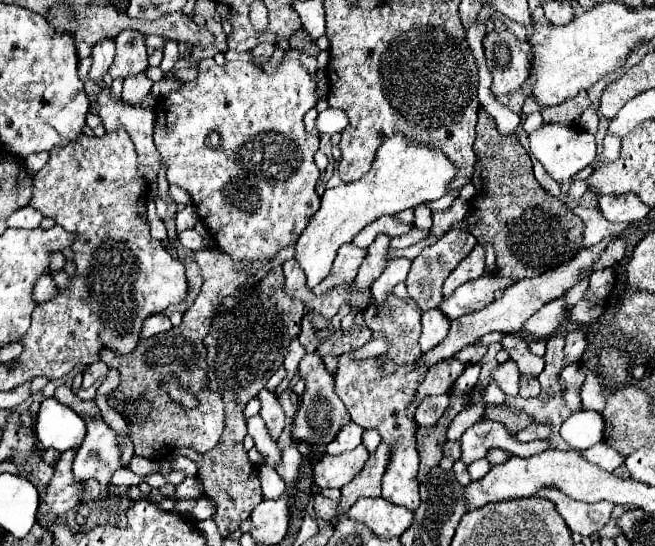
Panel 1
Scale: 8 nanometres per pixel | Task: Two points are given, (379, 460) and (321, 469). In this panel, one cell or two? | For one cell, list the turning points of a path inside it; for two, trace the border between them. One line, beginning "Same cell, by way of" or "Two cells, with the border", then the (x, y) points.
Two cells, with the border (341, 489), (344, 485), (350, 483), (356, 475), (361, 473), (361, 468), (364, 468), (371, 454)

